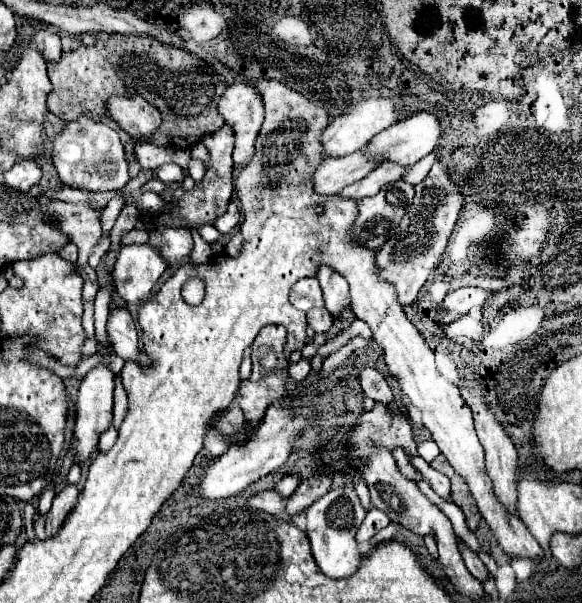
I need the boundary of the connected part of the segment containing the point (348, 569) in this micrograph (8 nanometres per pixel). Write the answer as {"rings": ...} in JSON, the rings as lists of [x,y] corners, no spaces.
{"rings":[[[350,482],[336,484],[326,496],[318,498],[308,510],[306,510],[306,534],[312,546],[312,556],[320,568],[322,574],[328,578],[340,580],[348,578],[356,572],[360,566],[360,550],[356,548],[356,530],[360,528],[362,520],[366,516],[366,510],[360,506],[360,500],[356,496],[356,490]]]}

